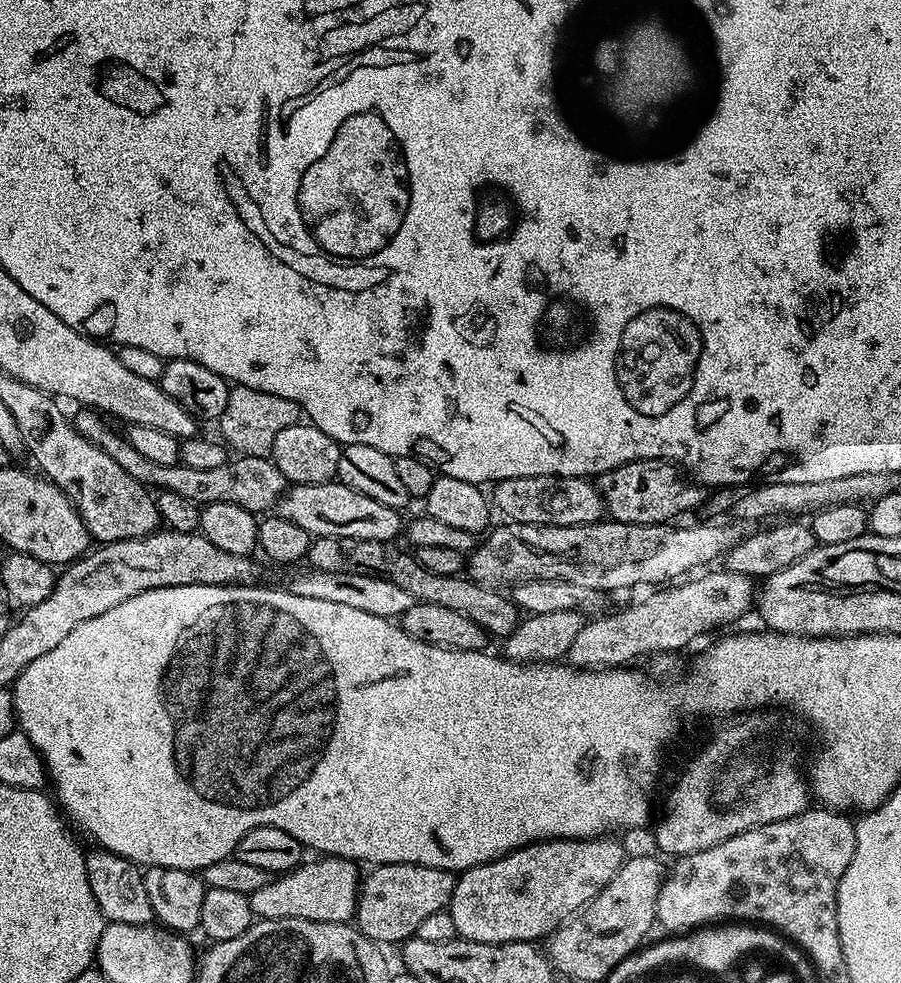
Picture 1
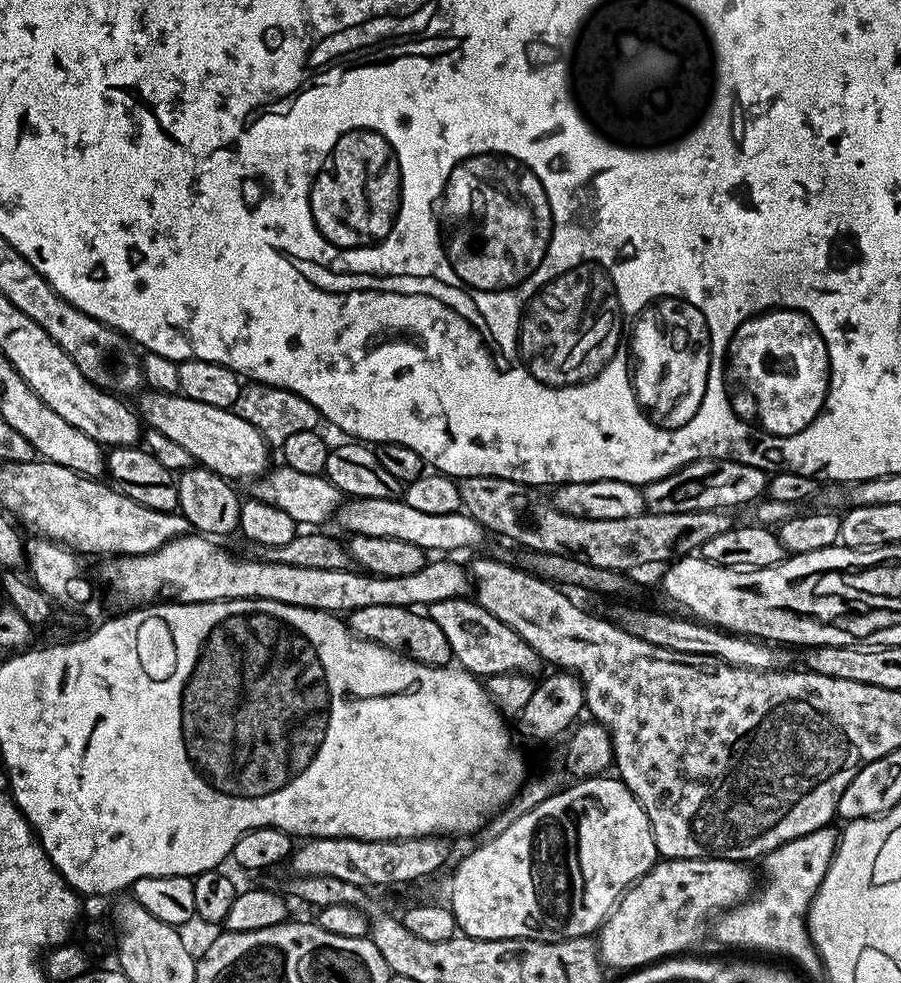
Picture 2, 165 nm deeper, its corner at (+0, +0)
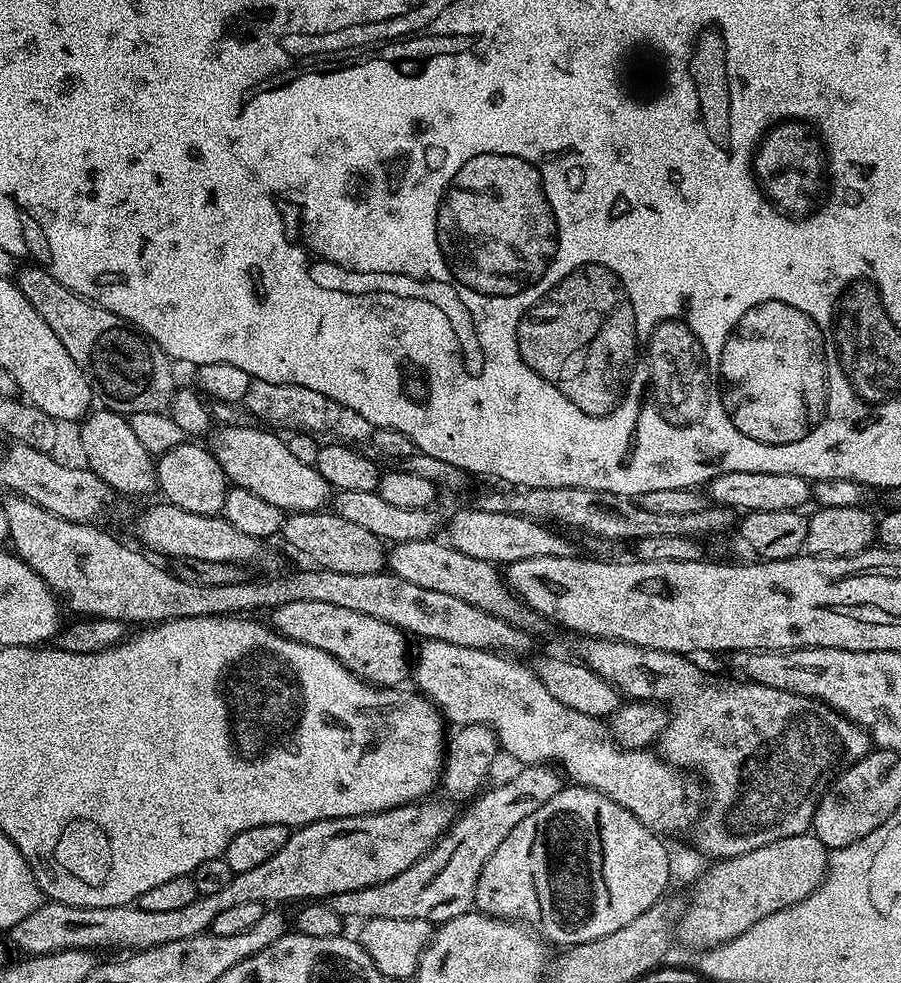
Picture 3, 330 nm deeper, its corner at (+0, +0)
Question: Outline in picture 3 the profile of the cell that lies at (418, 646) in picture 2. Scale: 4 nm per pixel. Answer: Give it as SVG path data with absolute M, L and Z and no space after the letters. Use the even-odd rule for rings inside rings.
M286 602L286 606L271 609L271 627L281 632L286 638L302 642L306 646L314 646L318 650L326 650L346 670L350 670L365 684L375 684L378 688L400 688L403 680L410 676L410 648L403 628L395 628L390 622L382 622L378 618L370 618L370 614L358 614L358 610L346 610L343 606L334 606L331 602Z

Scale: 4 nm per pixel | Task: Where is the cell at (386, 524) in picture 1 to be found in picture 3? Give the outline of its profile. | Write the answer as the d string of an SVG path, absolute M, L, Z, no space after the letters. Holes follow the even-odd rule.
M469 506L469 508L464 508L461 512L456 512L452 516L452 521L447 521L446 524L446 532L448 528L448 536L446 536L447 543L451 544L454 550L462 550L462 554L470 554L470 558L478 558L482 562L490 562L491 564L495 564L497 566L507 566L513 564L514 562L522 562L522 558L558 558L559 556L571 556L573 555L574 548L572 548L572 544L567 540L564 535L559 531L553 530L549 525L541 524L539 520L531 520L530 518L526 518L525 516L519 516L518 514L494 514L490 510L482 510L478 507Z

